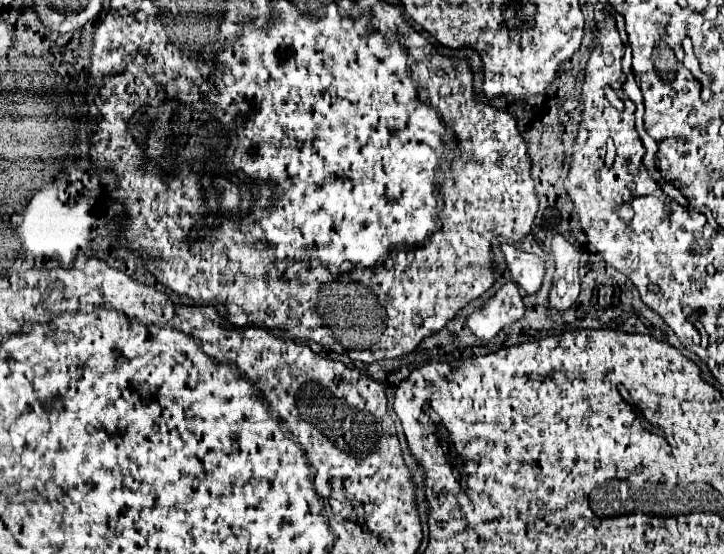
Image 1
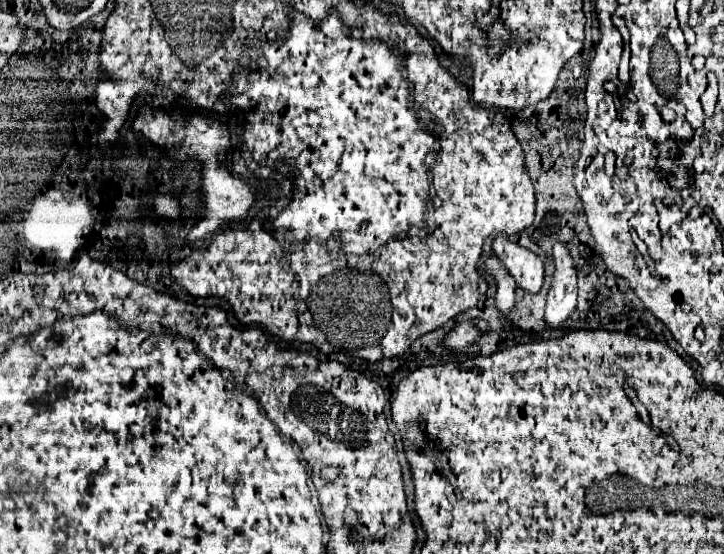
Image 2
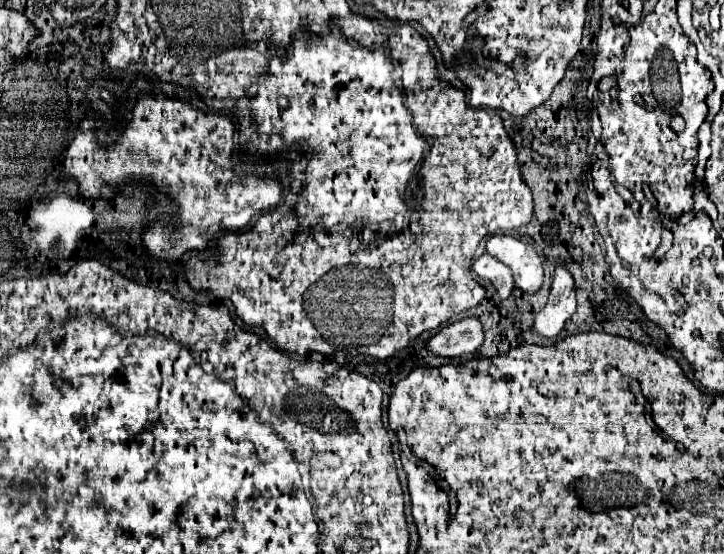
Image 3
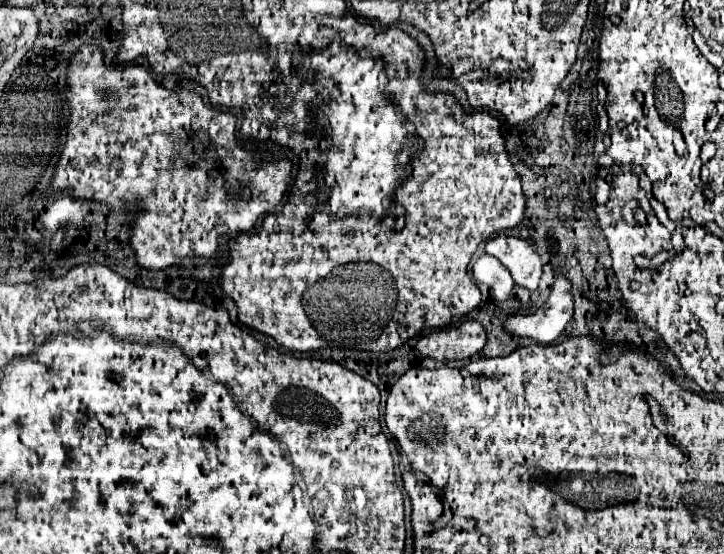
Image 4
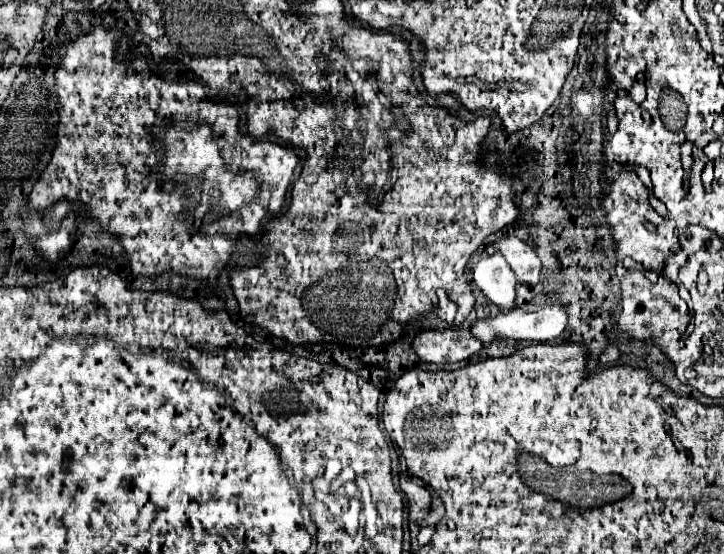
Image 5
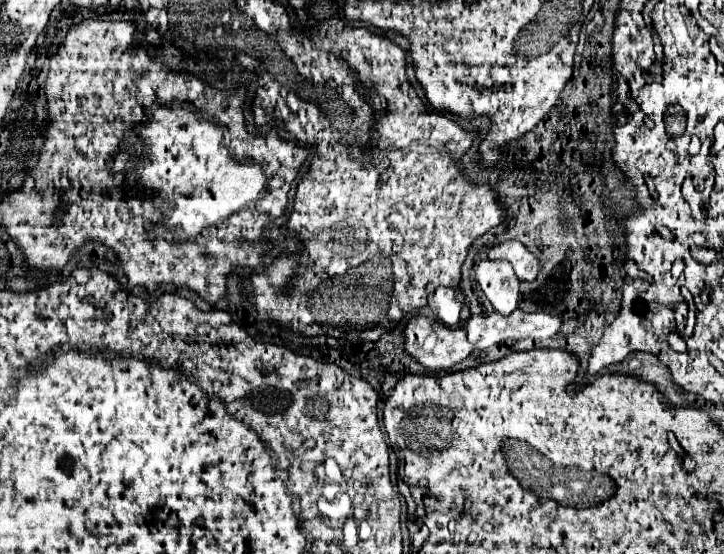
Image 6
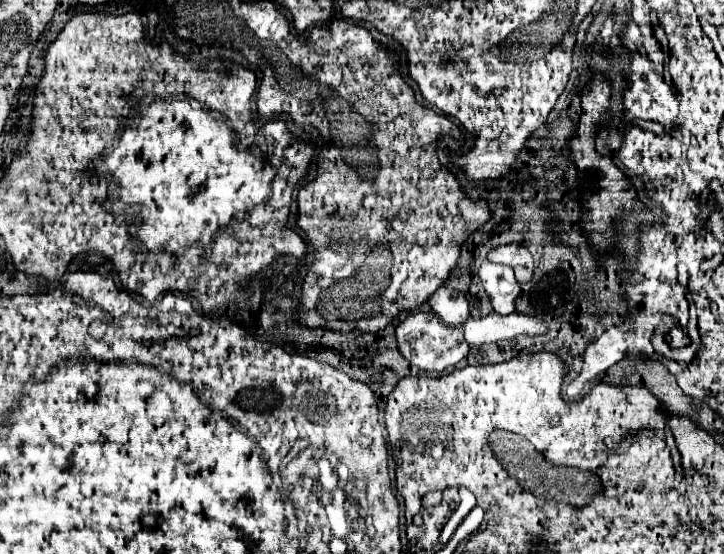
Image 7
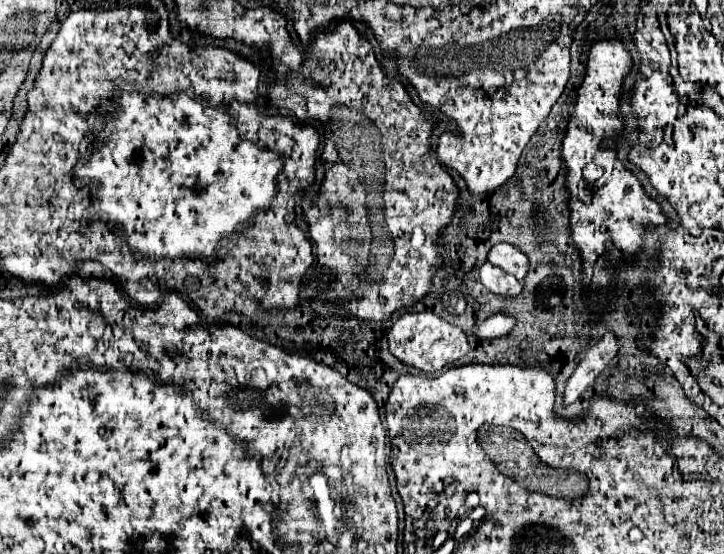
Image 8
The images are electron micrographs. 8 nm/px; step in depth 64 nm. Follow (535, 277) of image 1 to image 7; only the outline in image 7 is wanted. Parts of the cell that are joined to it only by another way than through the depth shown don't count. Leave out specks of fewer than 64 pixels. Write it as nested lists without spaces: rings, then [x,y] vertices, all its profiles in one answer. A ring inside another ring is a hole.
[[[504,244],[504,246],[492,248],[488,252],[488,260],[512,266],[518,282],[530,282],[532,278],[532,268],[534,268],[532,254],[522,244]]]

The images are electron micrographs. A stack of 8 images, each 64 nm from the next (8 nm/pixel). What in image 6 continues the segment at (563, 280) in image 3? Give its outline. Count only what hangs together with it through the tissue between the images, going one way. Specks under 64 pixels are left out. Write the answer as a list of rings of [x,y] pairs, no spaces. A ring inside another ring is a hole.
[[[516,308],[510,316],[492,312],[488,316],[470,316],[466,320],[468,342],[484,350],[502,340],[544,340],[560,330],[560,318],[552,314],[528,314]]]

